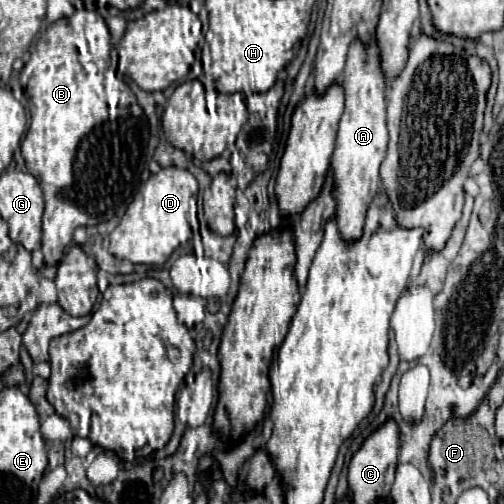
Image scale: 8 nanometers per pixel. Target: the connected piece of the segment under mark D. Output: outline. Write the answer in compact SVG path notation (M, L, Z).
M165 167L151 175L135 193L131 205L111 233L109 251L131 263L163 265L181 243L200 234L197 217L197 179L181 167Z

